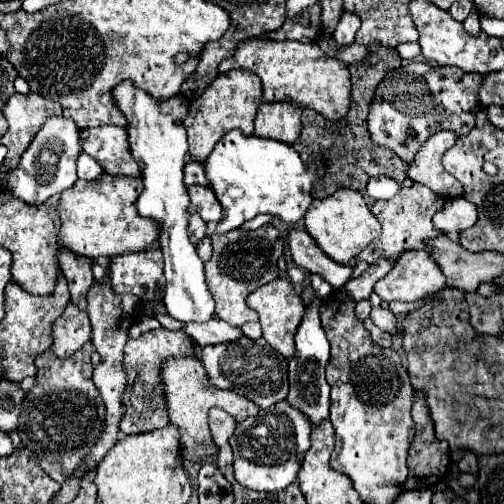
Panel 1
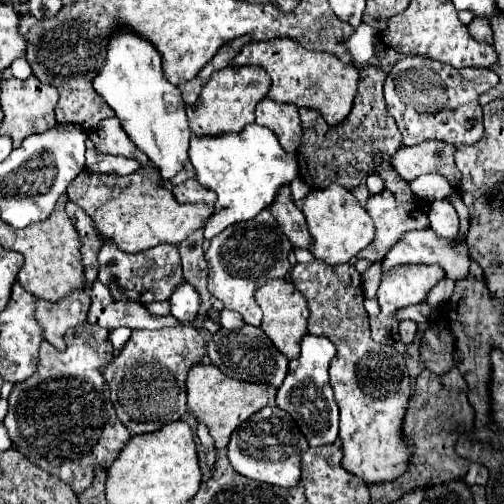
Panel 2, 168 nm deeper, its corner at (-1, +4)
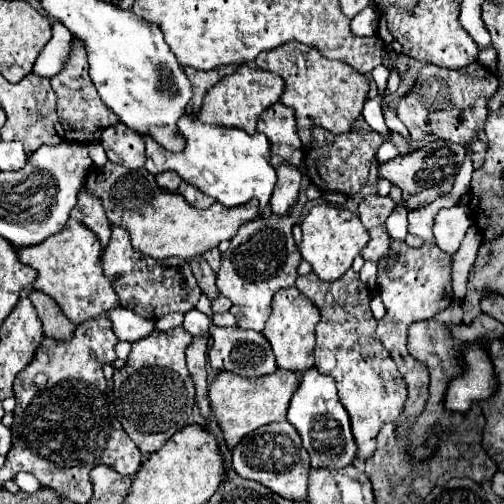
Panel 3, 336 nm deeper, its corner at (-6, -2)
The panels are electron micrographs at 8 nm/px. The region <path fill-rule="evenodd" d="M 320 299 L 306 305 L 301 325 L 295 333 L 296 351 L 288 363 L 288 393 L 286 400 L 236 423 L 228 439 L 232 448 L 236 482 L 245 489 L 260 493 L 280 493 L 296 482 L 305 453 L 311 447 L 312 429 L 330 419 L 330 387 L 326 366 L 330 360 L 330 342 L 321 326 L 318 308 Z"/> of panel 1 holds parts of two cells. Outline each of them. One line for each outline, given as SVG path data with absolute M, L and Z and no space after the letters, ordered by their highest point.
M320 299L306 305L301 325L295 333L296 351L288 363L288 393L286 402L308 418L312 429L330 419L330 387L326 379L326 366L330 360L330 342L321 326L318 308Z
M286 400L236 423L228 439L232 448L233 470L236 482L245 489L260 493L280 493L296 482L305 453L311 447L312 427L305 414L289 406Z

